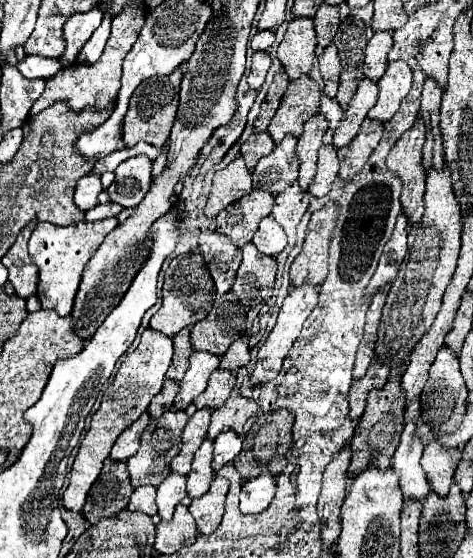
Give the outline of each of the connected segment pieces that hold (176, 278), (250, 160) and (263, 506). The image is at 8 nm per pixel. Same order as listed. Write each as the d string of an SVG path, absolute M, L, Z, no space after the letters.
M184 253L170 261L166 275L164 275L164 287L162 287L162 307L160 311L150 319L150 327L172 337L184 327L192 327L194 323L202 321L208 311L212 309L214 301L214 281L206 269L206 263L200 253Z
M252 133L242 145L240 145L240 155L246 161L246 167L252 171L258 163L260 157L272 153L274 149L274 141L268 133Z
M260 473L260 477L246 481L240 493L240 511L246 515L266 511L274 499L274 491L276 481L270 473Z

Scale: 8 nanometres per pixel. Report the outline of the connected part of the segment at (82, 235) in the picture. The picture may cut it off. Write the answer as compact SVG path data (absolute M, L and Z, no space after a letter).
M116 217L94 221L94 223L84 223L80 221L78 225L68 225L68 227L58 227L52 223L38 223L30 235L28 249L34 265L38 267L38 299L42 303L42 309L54 309L60 317L70 315L74 295L82 277L82 269L88 263L88 259L96 253L104 237L118 225Z

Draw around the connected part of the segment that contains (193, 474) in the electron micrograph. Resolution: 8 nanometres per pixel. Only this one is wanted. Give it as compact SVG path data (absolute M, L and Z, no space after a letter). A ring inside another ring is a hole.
M206 439L202 447L196 451L192 461L192 471L188 473L188 497L200 497L210 487L210 481L214 479L214 469L210 467L212 449L214 449L212 441Z

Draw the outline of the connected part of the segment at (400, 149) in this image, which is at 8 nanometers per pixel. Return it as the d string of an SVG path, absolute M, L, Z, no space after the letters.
M418 117L412 129L396 141L386 157L386 167L396 177L402 179L402 213L408 217L408 223L418 223L424 211L424 181L426 173L422 167L422 145L424 145L424 123Z

